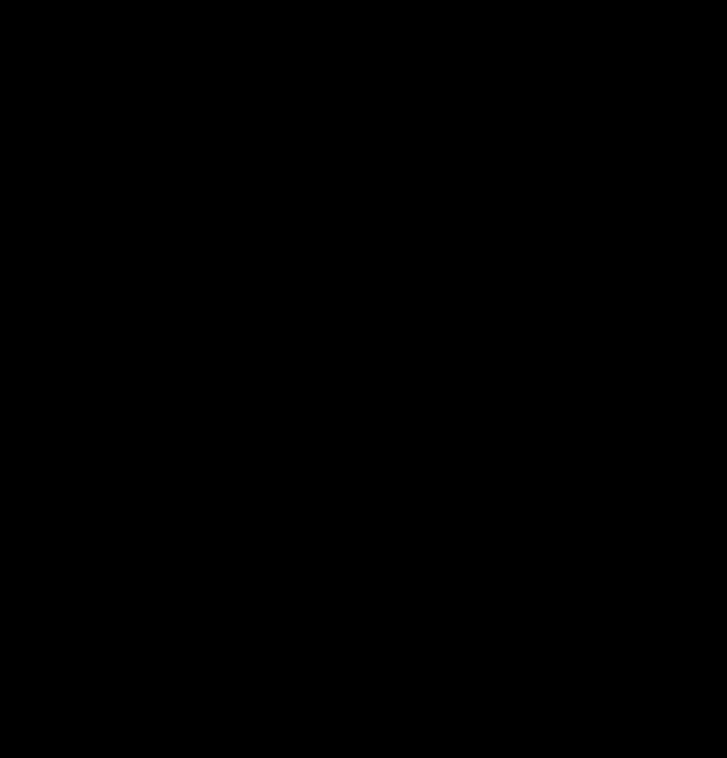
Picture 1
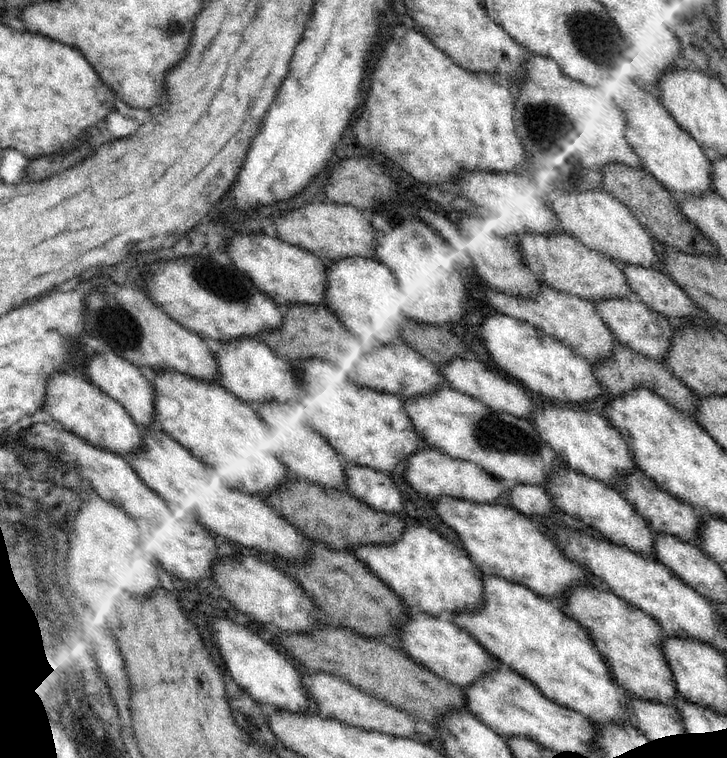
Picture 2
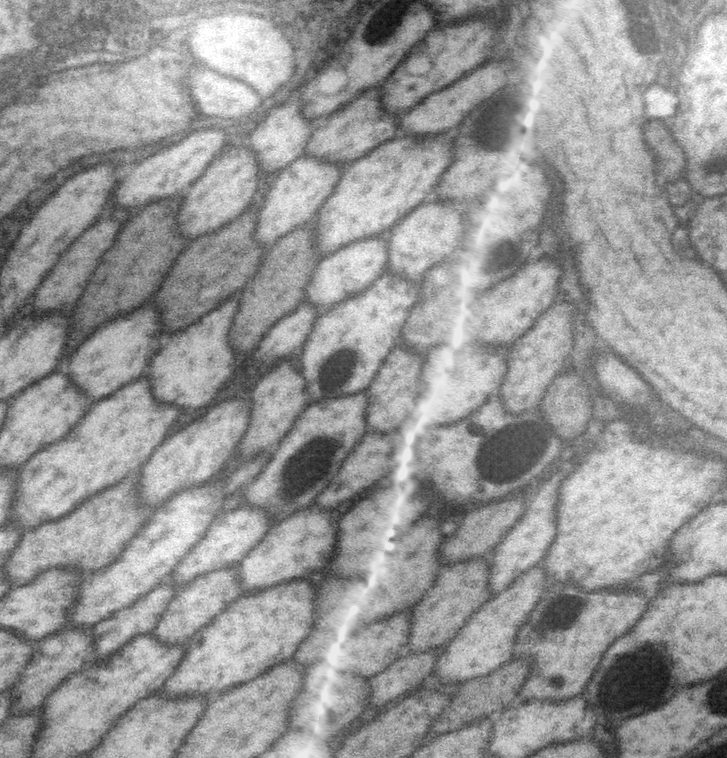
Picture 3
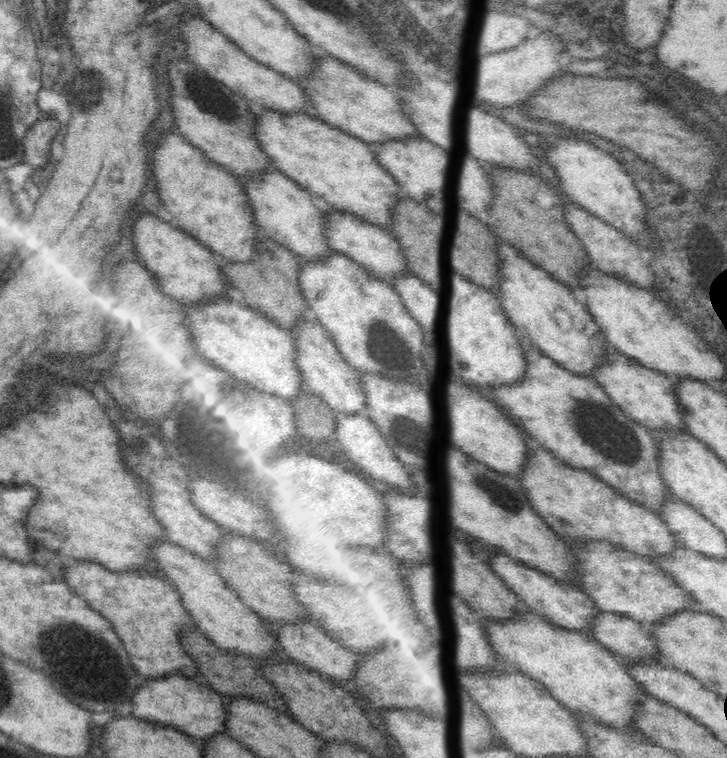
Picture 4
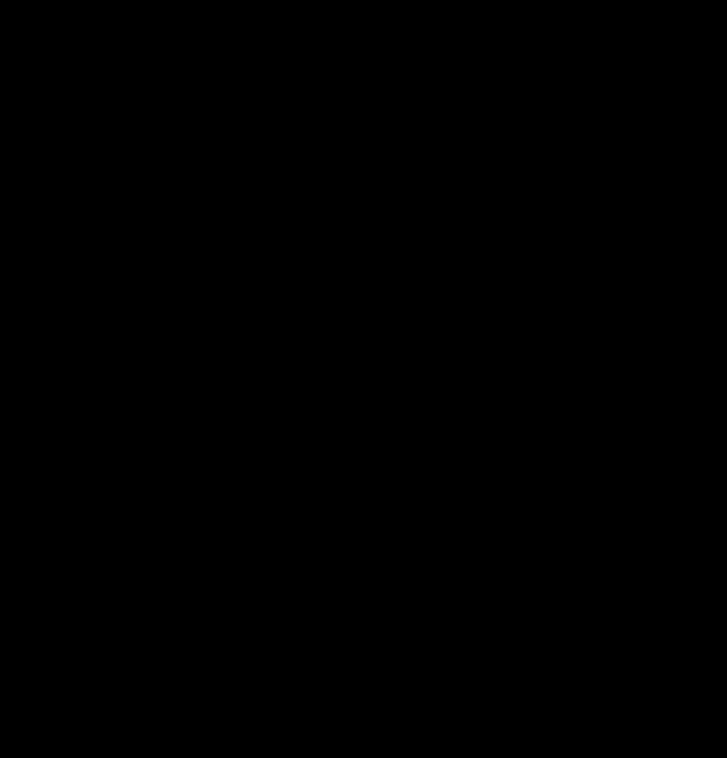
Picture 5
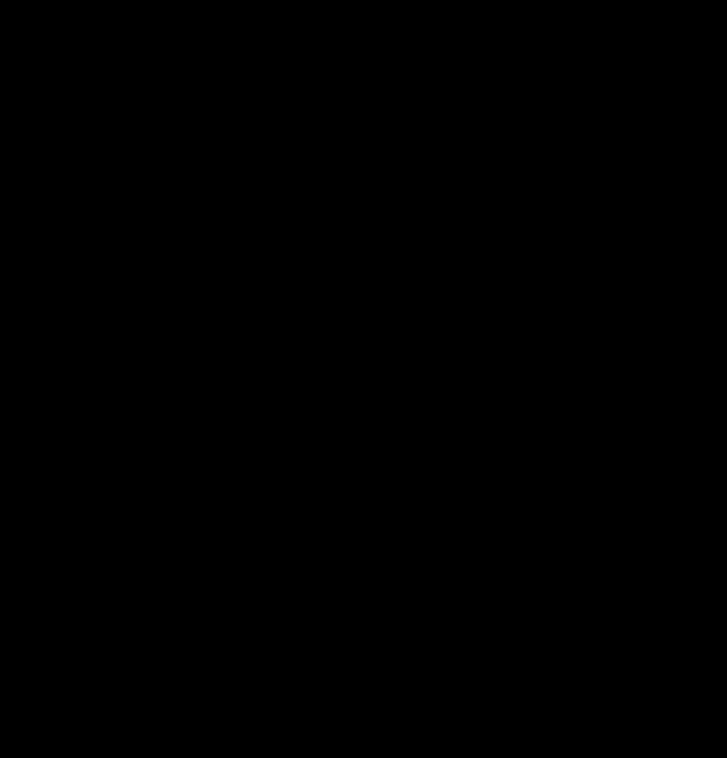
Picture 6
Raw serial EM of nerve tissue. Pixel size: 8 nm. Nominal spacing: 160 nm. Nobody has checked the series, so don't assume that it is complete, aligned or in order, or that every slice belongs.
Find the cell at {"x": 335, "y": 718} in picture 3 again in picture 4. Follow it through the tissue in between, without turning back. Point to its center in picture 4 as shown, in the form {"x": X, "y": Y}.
{"x": 400, "y": 675}

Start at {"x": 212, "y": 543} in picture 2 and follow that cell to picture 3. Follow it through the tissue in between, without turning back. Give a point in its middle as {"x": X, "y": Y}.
{"x": 281, "y": 136}

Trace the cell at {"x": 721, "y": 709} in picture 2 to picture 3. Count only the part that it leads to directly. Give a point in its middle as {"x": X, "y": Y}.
{"x": 35, "y": 610}

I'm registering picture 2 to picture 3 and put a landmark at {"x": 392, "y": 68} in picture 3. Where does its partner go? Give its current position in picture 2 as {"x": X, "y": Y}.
{"x": 70, "y": 426}

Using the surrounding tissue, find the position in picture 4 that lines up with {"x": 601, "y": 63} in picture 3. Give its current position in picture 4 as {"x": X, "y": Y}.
{"x": 124, "y": 47}

